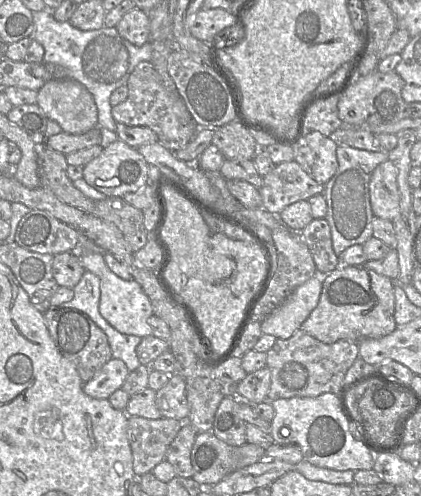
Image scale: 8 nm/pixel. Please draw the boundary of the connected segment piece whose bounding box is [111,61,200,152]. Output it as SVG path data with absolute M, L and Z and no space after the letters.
M140 62L130 74L126 87L128 90L127 99L111 109L112 117L116 123L151 129L157 134L158 143L171 152L184 149L200 129L177 90L171 93L166 89L151 62Z

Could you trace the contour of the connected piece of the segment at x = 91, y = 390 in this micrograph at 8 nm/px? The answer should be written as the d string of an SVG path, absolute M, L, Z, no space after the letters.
M112 358L96 376L83 384L83 391L91 398L108 399L113 392L121 389L129 372L121 360Z

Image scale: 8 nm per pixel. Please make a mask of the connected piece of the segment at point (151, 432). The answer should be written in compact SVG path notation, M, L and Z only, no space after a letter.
M128 417L127 437L133 456L133 470L137 477L151 473L156 465L165 460L183 422L172 418L153 420Z

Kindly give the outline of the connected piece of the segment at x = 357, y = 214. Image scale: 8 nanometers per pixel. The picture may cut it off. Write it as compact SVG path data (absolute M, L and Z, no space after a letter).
M339 145L336 149L338 168L333 177L324 185L322 195L327 203L325 219L331 231L332 246L339 257L348 247L363 245L373 237L369 195L369 181L375 168L388 160L388 152L373 152Z

